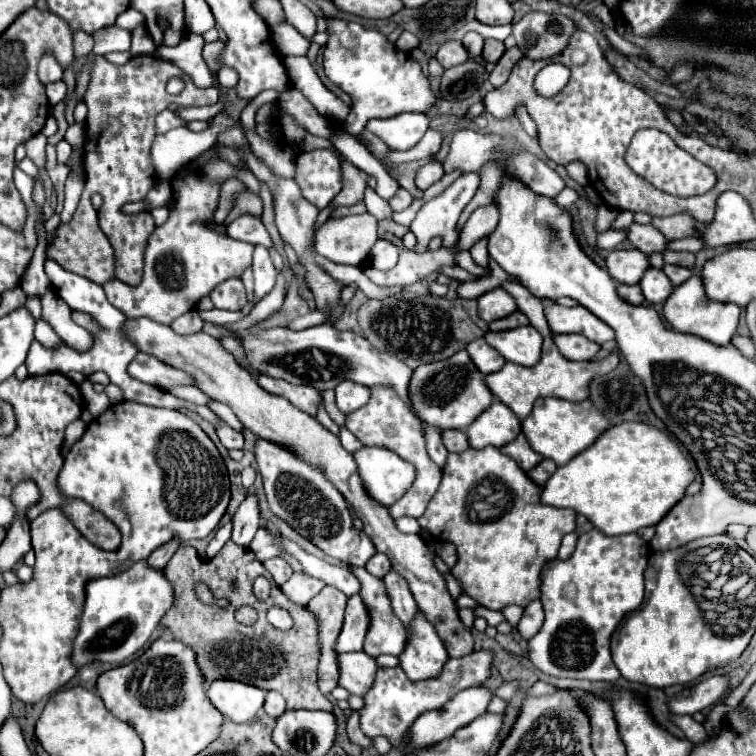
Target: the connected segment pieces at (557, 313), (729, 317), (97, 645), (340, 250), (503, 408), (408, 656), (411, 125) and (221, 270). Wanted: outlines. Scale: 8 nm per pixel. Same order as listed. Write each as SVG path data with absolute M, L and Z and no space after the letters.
M541 299L545 319L553 333L581 333L589 341L603 345L615 337L613 329L585 307L563 307L553 299Z
M693 275L683 285L675 287L673 293L669 295L669 299L663 303L663 317L671 325L671 329L675 329L679 333L689 333L689 335L701 337L715 345L729 345L729 341L737 329L739 313L741 313L741 309L735 303L709 301L703 291L703 283L701 283L699 275Z
M145 561L135 563L119 575L93 579L93 583L87 583L87 599L79 617L77 637L73 639L71 663L77 669L93 661L115 665L127 663L147 643L171 603L173 589L163 577L163 571L151 569Z
M371 213L329 219L317 229L317 253L333 263L361 265L377 241L377 219Z
M493 401L467 429L467 439L473 449L487 445L503 447L521 433L521 423L515 413L501 401Z
M421 611L415 613L409 625L409 637L403 653L399 655L399 667L413 681L435 677L447 661L445 645L441 643L433 623L425 619Z
M399 113L389 119L371 119L367 129L379 135L389 149L407 151L415 147L429 128L429 117L424 113Z
M211 151L191 163L191 171L173 177L173 195L177 207L171 211L167 223L157 227L147 241L143 281L137 287L129 287L121 281L107 281L103 285L105 295L113 307L127 317L149 317L157 323L171 325L179 315L195 309L201 297L207 297L211 289L229 277L241 277L243 269L251 265L253 245L219 235L203 225L211 219L219 199L219 185L203 175L203 163L211 157Z

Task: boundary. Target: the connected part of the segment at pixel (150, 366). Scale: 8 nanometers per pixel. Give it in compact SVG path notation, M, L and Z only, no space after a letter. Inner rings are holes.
M137 353L135 359L129 363L127 371L133 379L139 379L143 383L149 383L149 385L155 385L161 389L167 389L171 385L181 385L181 383L185 383L185 385L193 383L193 379L183 375L183 371L169 367L169 365L161 363L157 357L147 355L147 353Z

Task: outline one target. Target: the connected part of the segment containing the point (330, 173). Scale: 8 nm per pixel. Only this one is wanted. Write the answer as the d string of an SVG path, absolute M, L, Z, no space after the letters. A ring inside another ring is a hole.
M315 149L301 153L297 161L295 181L309 203L323 209L341 189L339 155L331 149Z

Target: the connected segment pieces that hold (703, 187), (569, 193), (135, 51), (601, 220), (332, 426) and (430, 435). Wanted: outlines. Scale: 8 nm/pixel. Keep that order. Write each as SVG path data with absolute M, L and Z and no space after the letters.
M637 131L625 157L629 167L637 175L641 175L651 185L655 185L657 189L669 195L677 195L677 197L703 195L711 191L717 183L717 175L711 167L707 167L705 163L701 163L699 159L680 149L670 137L661 135L659 131Z
M565 187L565 191L555 199L555 203L559 203L561 207L573 207L573 205L581 199L583 193L585 193L585 191L575 191L575 189L571 189L571 187Z
M139 26L132 31L132 44L130 54L132 57L139 55L153 55L156 46L144 26Z
M599 205L599 213L597 213L597 221L595 221L595 229L601 233L601 231L607 231L611 225L613 225L613 221L615 221L615 217L617 217L617 209L613 209L613 207L609 207L609 205Z
M323 403L320 404L317 415L315 417L327 430L335 435L339 434L340 427L335 424L327 414Z
M427 427L427 453L429 453L429 457L439 465L439 467L445 467L445 463L447 463L447 449L443 447L443 443L441 443L441 433L439 433L439 429L435 429L435 427Z

